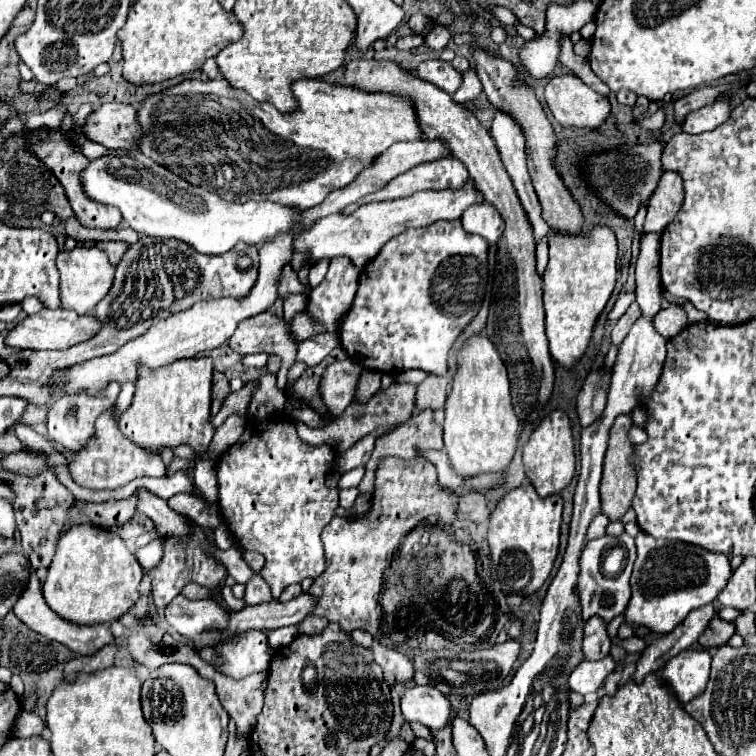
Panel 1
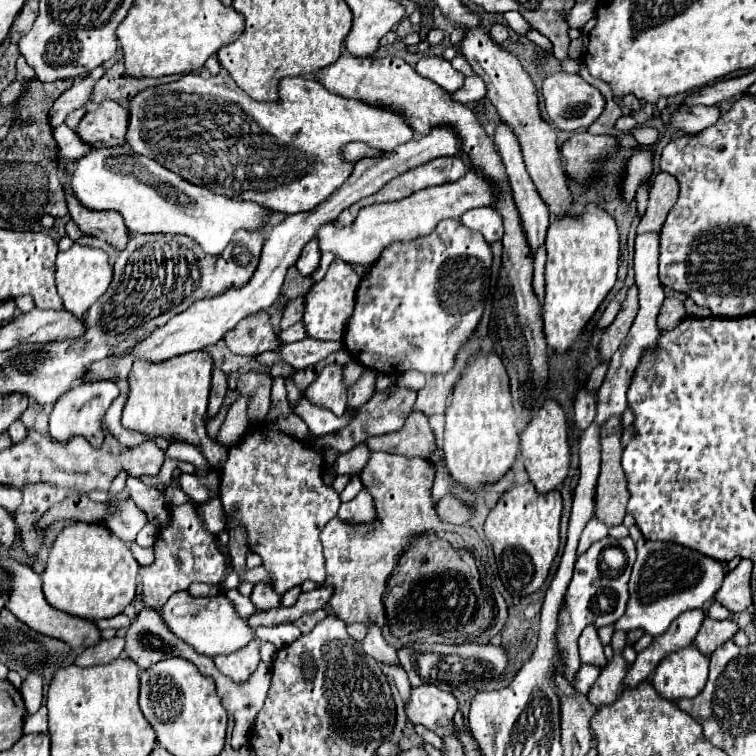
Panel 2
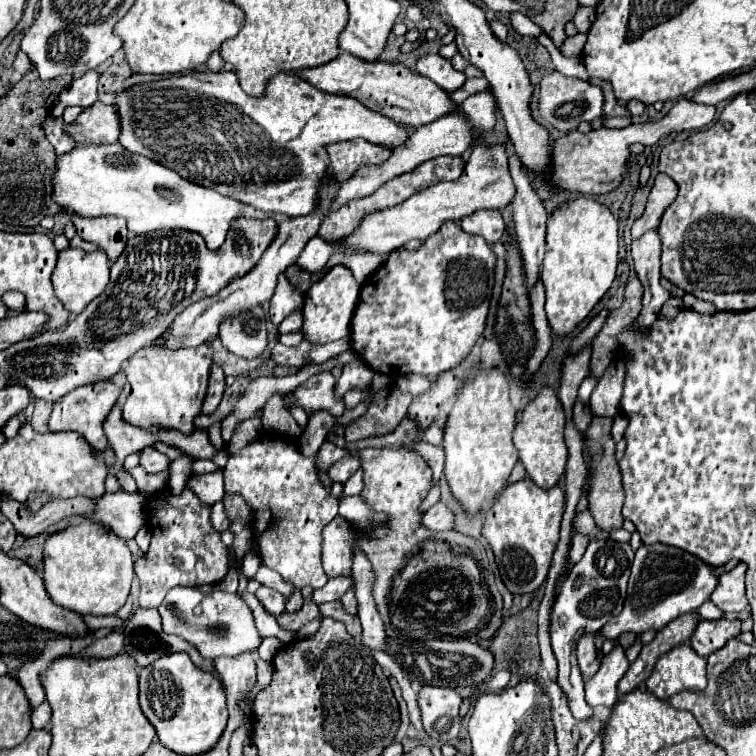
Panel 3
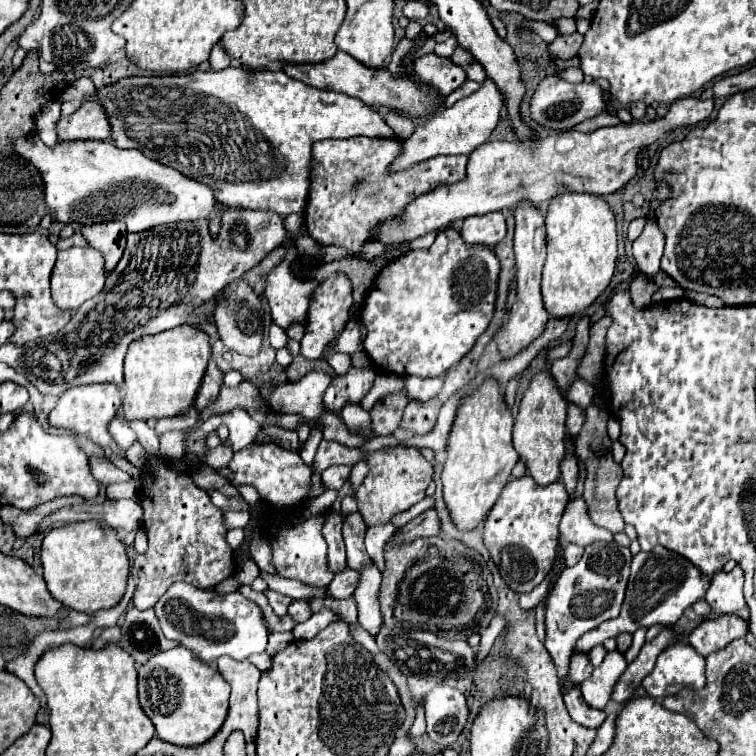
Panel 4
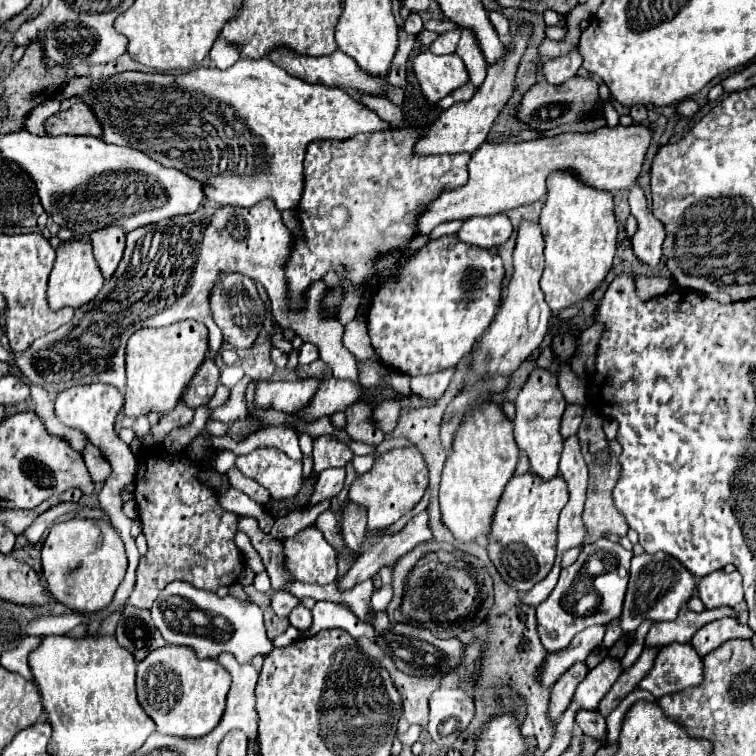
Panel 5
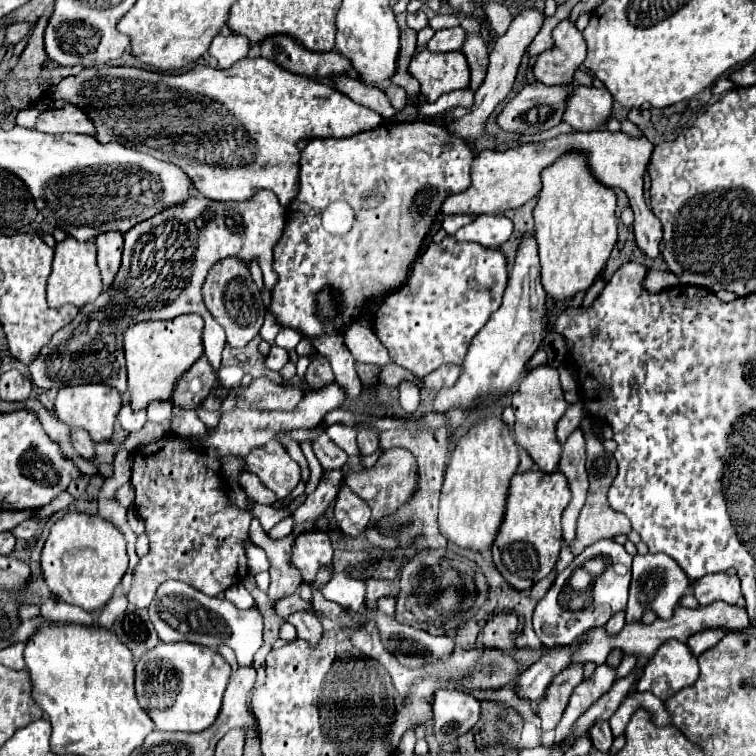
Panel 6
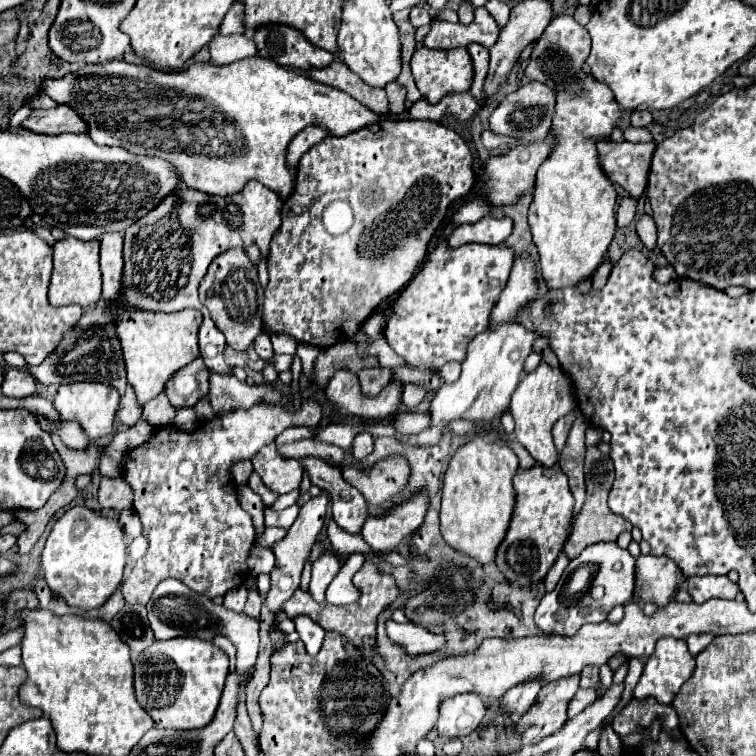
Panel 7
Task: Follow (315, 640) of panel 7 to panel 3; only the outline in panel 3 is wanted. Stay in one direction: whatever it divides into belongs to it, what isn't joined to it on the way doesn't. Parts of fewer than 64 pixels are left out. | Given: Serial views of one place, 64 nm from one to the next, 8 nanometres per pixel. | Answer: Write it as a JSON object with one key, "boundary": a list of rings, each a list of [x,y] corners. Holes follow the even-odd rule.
{"boundary":[[[296,588],[296,590],[288,596],[288,600],[286,600],[286,612],[298,612],[298,610],[302,608],[302,604],[304,604],[304,598],[302,598],[300,590]]]}

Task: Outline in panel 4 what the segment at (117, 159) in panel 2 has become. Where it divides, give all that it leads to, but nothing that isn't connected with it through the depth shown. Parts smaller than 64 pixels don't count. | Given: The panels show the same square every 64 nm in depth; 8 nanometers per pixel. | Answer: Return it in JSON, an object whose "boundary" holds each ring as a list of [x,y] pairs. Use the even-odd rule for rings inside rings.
{"boundary":[[[38,136],[18,138],[14,146],[40,170],[46,202],[58,222],[86,226],[122,218],[128,232],[144,232],[160,224],[206,220],[210,236],[218,238],[220,234],[222,212],[228,210],[228,206],[216,200],[214,190],[182,176],[174,168],[146,158],[140,150],[122,150],[108,140],[60,142],[56,148],[48,148]],[[116,194],[132,196],[132,206],[120,210],[116,206]]]}

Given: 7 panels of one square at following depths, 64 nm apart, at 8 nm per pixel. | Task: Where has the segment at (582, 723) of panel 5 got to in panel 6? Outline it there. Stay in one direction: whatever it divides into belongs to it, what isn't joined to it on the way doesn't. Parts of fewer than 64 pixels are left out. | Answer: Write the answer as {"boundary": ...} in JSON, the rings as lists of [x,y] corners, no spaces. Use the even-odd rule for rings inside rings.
{"boundary":[[[598,722],[598,724],[590,726],[586,734],[590,736],[592,744],[594,744],[600,752],[606,754],[606,752],[610,750],[610,746],[612,746],[612,732],[610,732],[608,722]]]}

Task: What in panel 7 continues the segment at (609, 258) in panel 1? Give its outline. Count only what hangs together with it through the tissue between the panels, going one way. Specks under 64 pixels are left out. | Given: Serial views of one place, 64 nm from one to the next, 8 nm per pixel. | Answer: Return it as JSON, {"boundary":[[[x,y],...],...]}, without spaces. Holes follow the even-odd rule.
{"boundary":[[[560,14],[548,24],[544,34],[538,38],[538,44],[534,46],[532,58],[528,60],[528,66],[526,66],[526,76],[530,80],[544,80],[544,84],[554,88],[554,92],[558,94],[556,116],[550,130],[556,150],[552,150],[550,158],[538,168],[534,200],[528,212],[534,244],[540,256],[542,278],[546,288],[550,290],[578,286],[580,282],[592,278],[596,268],[604,262],[608,246],[616,234],[616,212],[614,212],[616,188],[604,176],[604,170],[598,164],[596,140],[610,138],[610,132],[612,128],[616,128],[620,118],[620,106],[606,84],[596,82],[594,78],[582,72],[582,64],[586,62],[588,54],[590,54],[590,36],[586,34],[586,28],[580,26],[572,16]]]}

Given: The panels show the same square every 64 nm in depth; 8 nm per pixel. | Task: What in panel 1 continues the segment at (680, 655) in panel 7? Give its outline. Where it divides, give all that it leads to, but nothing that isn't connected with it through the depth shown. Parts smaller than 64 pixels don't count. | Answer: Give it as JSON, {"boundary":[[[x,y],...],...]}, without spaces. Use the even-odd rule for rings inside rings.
{"boundary":[[[688,648],[686,652],[674,656],[674,660],[668,660],[660,676],[672,688],[672,692],[676,692],[678,700],[686,704],[702,696],[702,692],[706,690],[710,678],[710,664],[712,656],[708,650]]]}

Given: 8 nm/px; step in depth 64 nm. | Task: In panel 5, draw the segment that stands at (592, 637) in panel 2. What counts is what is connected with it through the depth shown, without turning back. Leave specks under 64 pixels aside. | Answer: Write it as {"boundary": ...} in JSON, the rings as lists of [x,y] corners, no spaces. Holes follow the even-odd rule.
{"boundary":[[[576,662],[570,666],[568,672],[564,672],[556,684],[552,686],[552,704],[550,704],[550,718],[560,718],[562,712],[570,706],[570,700],[574,696],[576,686],[586,678],[588,666],[586,662]]]}

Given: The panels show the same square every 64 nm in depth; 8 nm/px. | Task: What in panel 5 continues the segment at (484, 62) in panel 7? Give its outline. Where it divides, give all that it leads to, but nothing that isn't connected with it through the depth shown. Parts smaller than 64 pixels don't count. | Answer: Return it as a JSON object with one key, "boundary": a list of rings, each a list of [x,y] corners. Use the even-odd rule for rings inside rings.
{"boundary":[[[462,34],[456,54],[462,58],[462,62],[468,70],[470,82],[480,86],[484,82],[484,60],[482,60],[482,52],[478,52],[478,46],[474,44],[474,36]]]}

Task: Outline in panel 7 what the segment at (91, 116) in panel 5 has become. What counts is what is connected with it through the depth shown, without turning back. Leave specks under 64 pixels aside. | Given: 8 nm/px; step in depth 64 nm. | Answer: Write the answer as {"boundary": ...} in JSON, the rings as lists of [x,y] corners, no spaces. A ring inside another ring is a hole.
{"boundary":[[[66,104],[52,108],[52,110],[34,110],[28,120],[22,122],[24,128],[38,132],[38,134],[82,134],[86,132],[86,122]]]}

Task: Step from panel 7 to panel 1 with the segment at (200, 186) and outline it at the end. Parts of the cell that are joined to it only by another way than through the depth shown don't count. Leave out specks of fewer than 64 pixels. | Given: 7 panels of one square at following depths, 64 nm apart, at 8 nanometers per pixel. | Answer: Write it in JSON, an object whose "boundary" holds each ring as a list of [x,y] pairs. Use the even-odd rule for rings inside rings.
{"boundary":[[[224,78],[208,82],[184,80],[174,88],[146,98],[144,106],[138,110],[140,122],[146,128],[140,150],[186,182],[202,186],[226,202],[270,200],[306,210],[318,206],[332,190],[346,188],[346,184],[354,182],[358,174],[370,168],[394,142],[422,140],[416,102],[410,100],[410,96],[364,92],[354,86],[330,84],[326,80],[298,80],[292,84],[292,92],[300,110],[294,114],[280,114],[272,104],[256,102],[250,94],[232,88]]]}

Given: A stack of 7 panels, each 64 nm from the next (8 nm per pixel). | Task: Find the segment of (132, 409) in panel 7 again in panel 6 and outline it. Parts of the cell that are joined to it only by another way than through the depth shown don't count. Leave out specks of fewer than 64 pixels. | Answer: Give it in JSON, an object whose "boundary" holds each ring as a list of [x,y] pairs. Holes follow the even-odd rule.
{"boundary":[[[124,402],[118,414],[118,422],[126,432],[136,432],[146,424],[146,412],[130,412],[128,402]]]}

